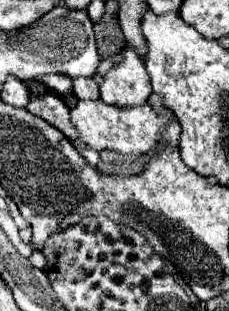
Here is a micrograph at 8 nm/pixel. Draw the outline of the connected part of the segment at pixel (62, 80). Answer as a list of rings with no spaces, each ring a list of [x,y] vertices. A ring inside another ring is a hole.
[[[50,73],[50,75],[42,75],[40,77],[42,83],[46,83],[50,89],[54,89],[56,93],[70,93],[72,91],[72,79],[64,73]]]

